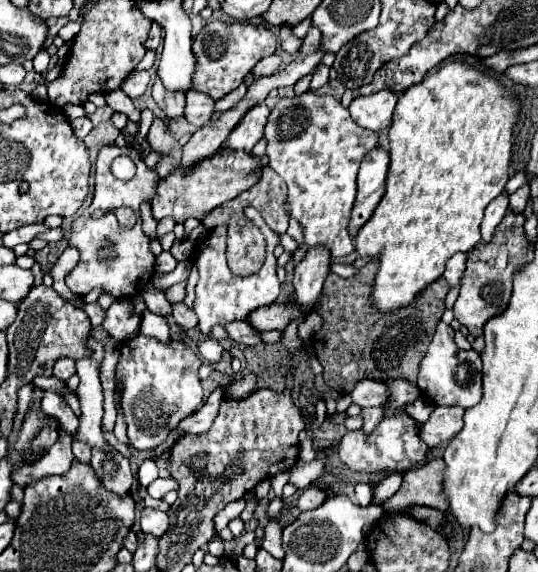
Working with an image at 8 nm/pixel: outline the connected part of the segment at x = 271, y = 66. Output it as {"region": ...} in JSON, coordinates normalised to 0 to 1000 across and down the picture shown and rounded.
{"region":[[[504,94],[496,101],[489,101],[474,119],[470,119],[470,133],[459,133],[455,136],[455,147],[463,150],[463,140],[478,140],[478,133],[504,133],[511,129],[526,112],[526,101],[515,98],[515,94]]]}

